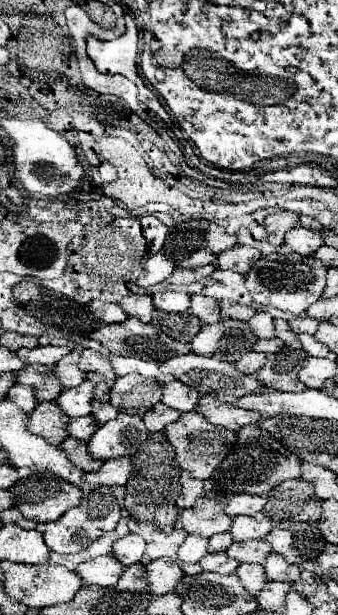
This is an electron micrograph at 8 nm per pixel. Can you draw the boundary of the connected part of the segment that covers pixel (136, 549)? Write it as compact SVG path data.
M129 533L121 537L113 545L113 555L123 563L123 565L133 565L139 563L145 555L145 539L137 533Z

